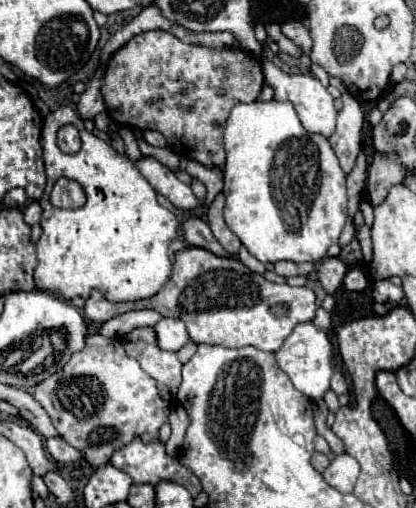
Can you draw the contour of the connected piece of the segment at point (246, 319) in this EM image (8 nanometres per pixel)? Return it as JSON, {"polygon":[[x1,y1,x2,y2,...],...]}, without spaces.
{"polygon":[[188,246,186,250,180,250,174,254,172,276,158,294,154,294,146,300,136,300,136,302,108,302,98,290,94,290,94,292,90,292,90,298,86,300,84,312,94,322,108,322,114,316,124,314,128,310,136,310,136,308,152,308,152,310,160,312,162,316,184,320,188,326,188,334,190,334,192,342,196,342,196,344,202,344,202,342,204,344,220,344,224,348,254,346,264,352,276,352,296,324,308,322,314,318,316,296,306,286,292,288,288,284,272,284,264,276,250,272,238,258,222,258,222,256,214,256,208,250]]}

